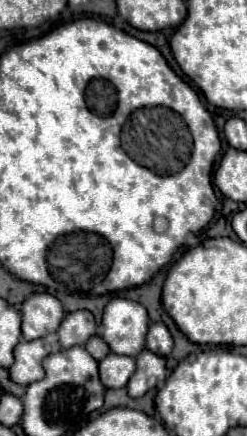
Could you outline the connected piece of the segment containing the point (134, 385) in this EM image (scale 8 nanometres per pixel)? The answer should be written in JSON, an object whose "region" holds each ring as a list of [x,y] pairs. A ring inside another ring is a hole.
{"region":[[[143,350],[137,354],[137,370],[129,378],[127,394],[131,398],[141,398],[147,390],[157,388],[165,380],[165,360],[157,358],[157,354],[149,354]]]}

